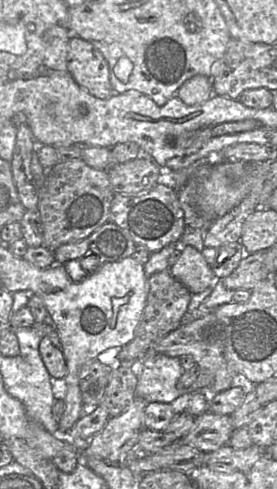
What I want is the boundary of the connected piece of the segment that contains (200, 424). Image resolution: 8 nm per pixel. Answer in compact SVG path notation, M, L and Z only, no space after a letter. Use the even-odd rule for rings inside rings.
M209 411L198 416L189 433L181 440L202 452L212 452L228 444L234 428L229 415Z

